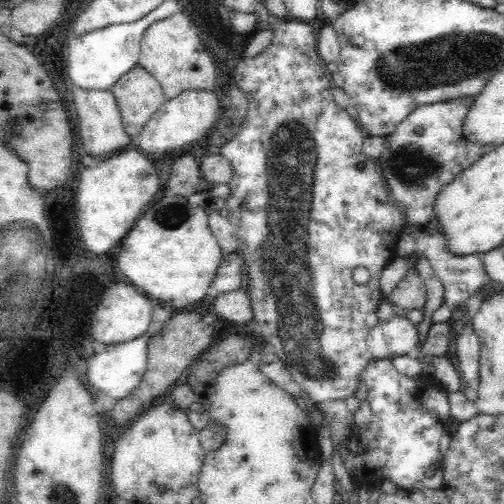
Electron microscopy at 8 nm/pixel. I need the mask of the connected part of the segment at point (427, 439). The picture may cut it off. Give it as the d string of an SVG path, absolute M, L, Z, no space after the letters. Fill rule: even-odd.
M372 359L364 368L364 381L371 407L370 422L366 428L352 427L338 448L355 484L380 487L388 478L405 491L411 490L416 482L422 482L426 488L440 489L444 482L443 454L438 451L438 442L449 432L452 422L448 392L434 376L409 377L400 373L390 359ZM432 464L437 464L437 468L428 477Z

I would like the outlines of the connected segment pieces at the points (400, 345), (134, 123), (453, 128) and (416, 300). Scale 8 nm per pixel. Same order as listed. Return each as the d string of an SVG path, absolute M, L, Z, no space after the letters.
M394 315L388 321L379 321L391 355L410 355L417 348L418 329L405 315Z
M142 66L123 75L112 86L111 92L120 109L123 128L130 136L140 134L152 115L167 102L162 85Z
M464 96L455 100L443 101L435 104L421 105L399 122L394 132L384 137L382 154L377 159L380 173L390 191L390 198L395 202L400 213L404 216L406 226L414 231L435 232L438 228L438 217L434 213L436 195L445 184L451 183L462 170L470 168L482 156L487 146L478 145L464 139L463 120L474 104L474 97Z
M412 270L406 274L390 294L393 304L400 306L405 312L408 310L422 309L426 302L426 287L418 275Z

